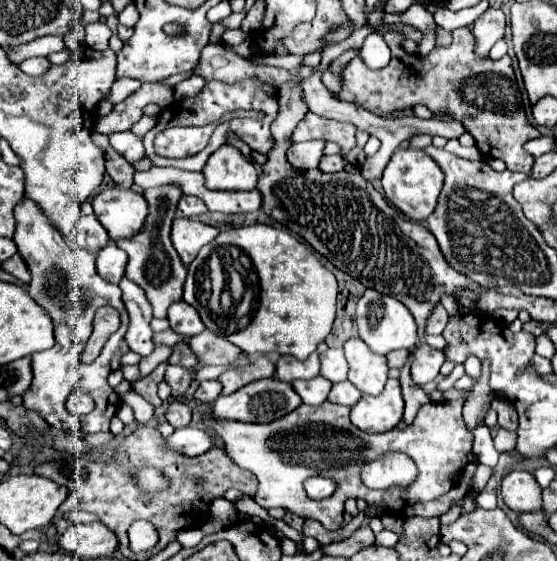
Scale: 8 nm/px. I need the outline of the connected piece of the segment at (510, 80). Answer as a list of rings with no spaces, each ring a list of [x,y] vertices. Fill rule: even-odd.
[[[470,27],[456,29],[452,45],[434,47],[422,59],[402,49],[404,35],[400,31],[384,31],[384,41],[392,49],[390,65],[380,71],[372,71],[364,63],[350,63],[344,69],[346,85],[338,95],[340,99],[358,103],[376,115],[424,105],[436,117],[440,115],[460,121],[466,131],[474,135],[476,147],[486,159],[502,159],[510,171],[520,171],[530,177],[534,157],[526,153],[524,143],[540,137],[540,131],[526,119],[508,55],[498,61],[476,57]]]

